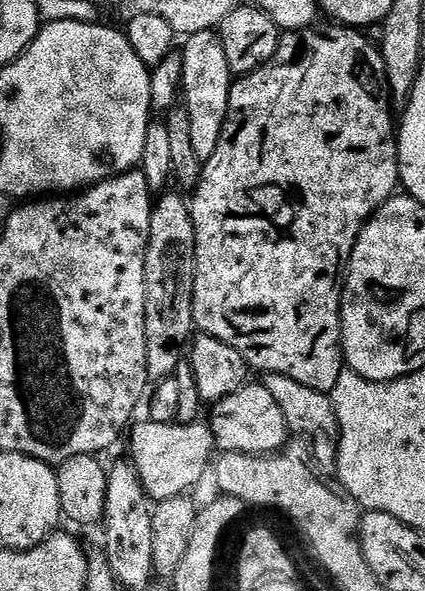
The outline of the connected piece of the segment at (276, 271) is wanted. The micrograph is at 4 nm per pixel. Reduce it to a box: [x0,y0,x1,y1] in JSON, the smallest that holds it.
[190,25,400,393]

